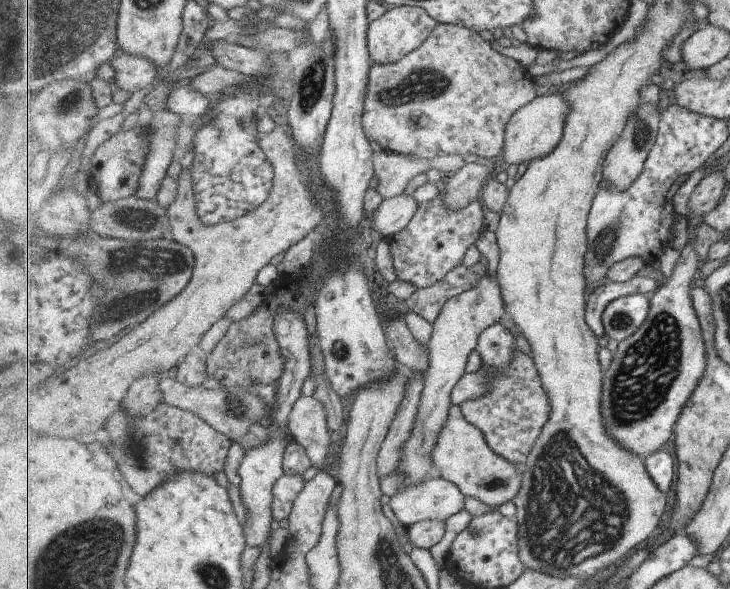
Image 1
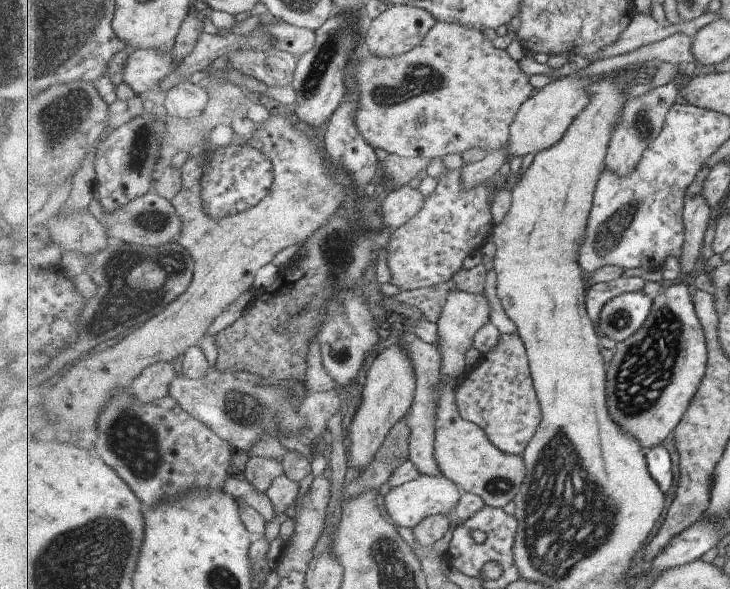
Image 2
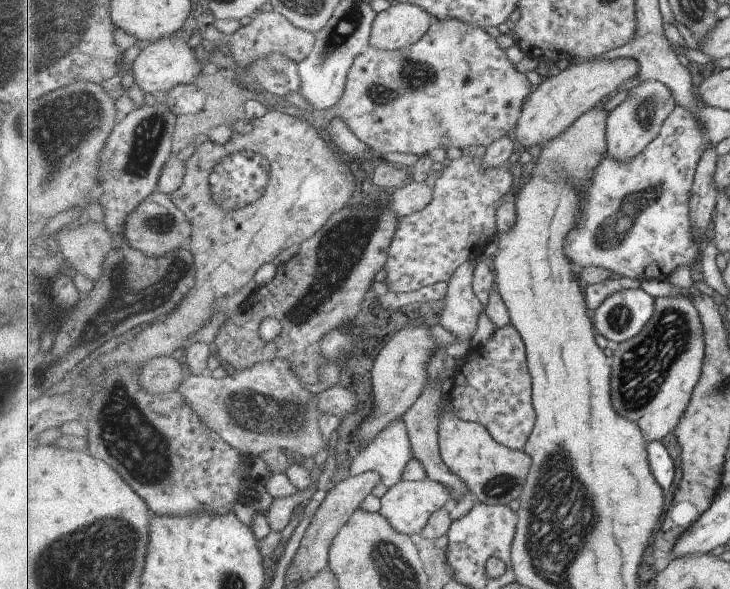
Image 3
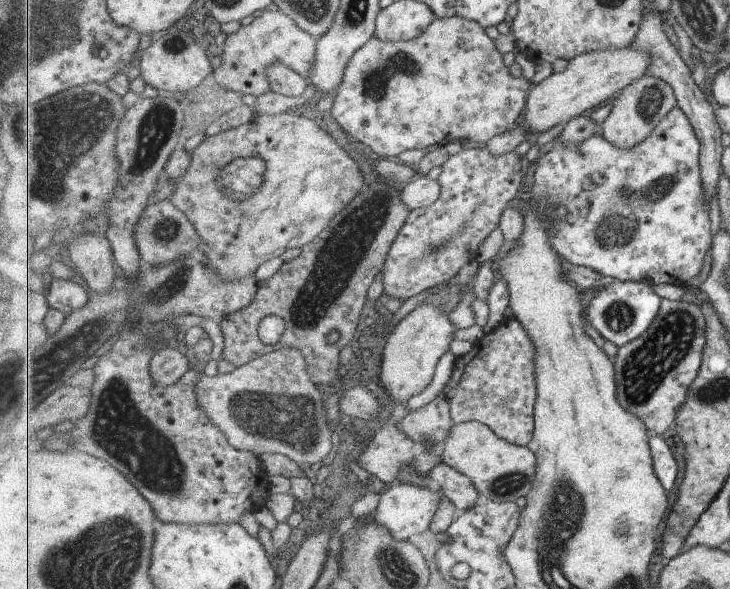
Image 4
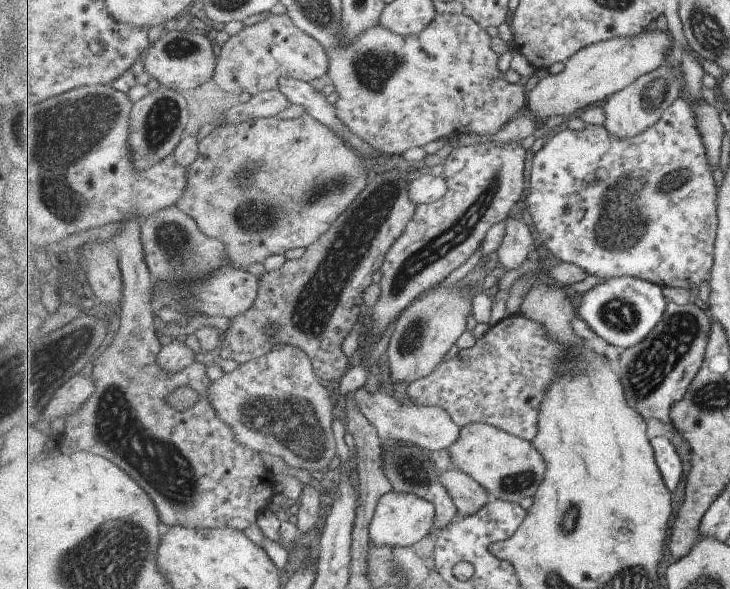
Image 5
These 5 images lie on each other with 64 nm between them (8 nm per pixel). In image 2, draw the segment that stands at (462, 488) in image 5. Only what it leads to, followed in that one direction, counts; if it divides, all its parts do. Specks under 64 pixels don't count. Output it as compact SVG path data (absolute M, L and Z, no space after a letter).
M403 330L399 342L405 346L413 368L417 372L417 392L413 406L407 413L407 424L411 428L411 440L409 440L409 459L411 459L423 475L437 476L441 472L439 462L435 458L435 436L438 420L438 403L439 394L437 394L437 386L443 380L443 354L437 350L437 346L425 342L415 332Z

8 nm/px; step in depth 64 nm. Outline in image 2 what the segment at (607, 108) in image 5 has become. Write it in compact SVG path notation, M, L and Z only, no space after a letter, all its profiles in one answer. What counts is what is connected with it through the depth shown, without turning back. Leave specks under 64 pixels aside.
M674 82L671 83L667 83L667 86L654 87L643 96L630 98L625 104L624 111L621 112L621 124L617 124L617 132L613 132L612 144L608 150L607 170L613 170L619 176L629 176L631 172L637 172L637 166L641 164L649 145L661 134L667 114L680 94Z

